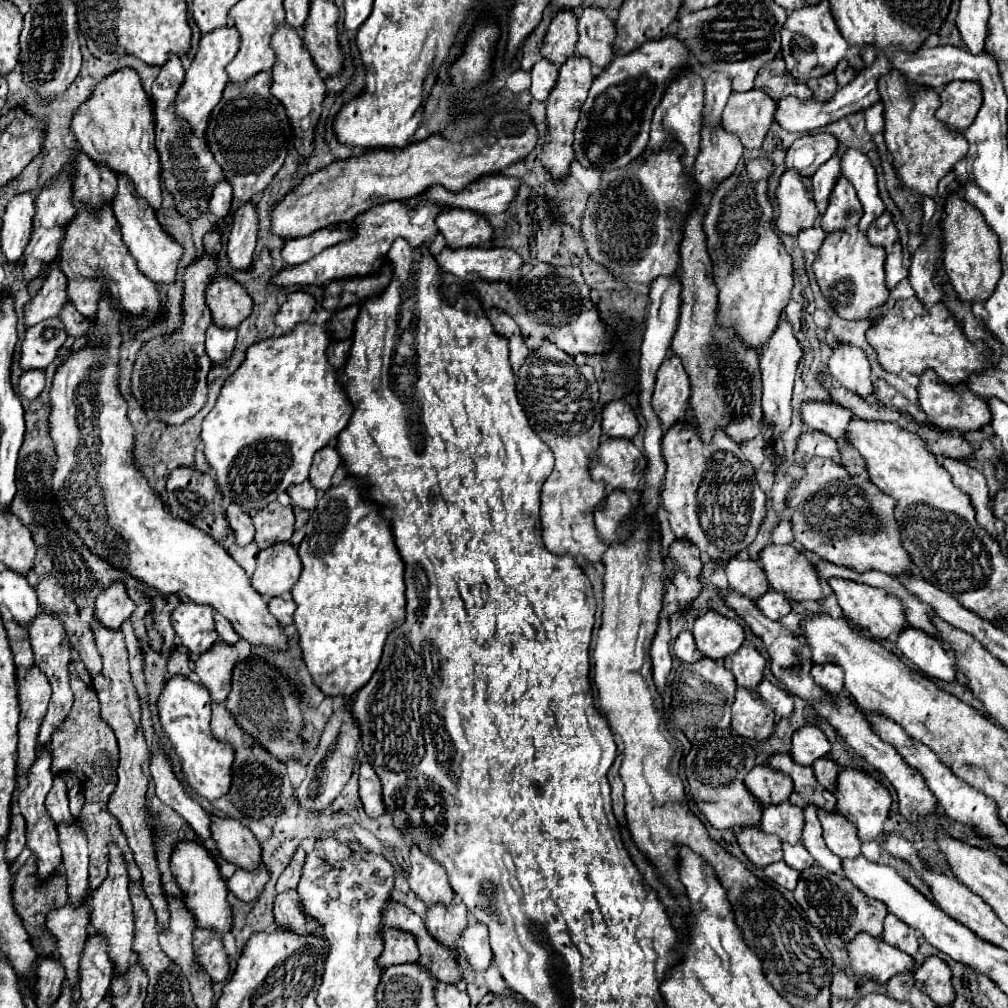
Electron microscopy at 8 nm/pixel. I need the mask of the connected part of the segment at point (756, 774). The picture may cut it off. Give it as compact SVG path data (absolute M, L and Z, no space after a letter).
M755 765L747 775L747 787L751 787L751 793L767 807L767 805L779 805L787 801L793 793L793 781L783 775L769 771L767 765Z

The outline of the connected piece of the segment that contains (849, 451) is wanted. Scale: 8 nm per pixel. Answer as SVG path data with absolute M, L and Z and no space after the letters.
M849 443L841 445L841 465L851 473L851 475L863 475L867 471L865 459L859 455L857 449L853 449Z

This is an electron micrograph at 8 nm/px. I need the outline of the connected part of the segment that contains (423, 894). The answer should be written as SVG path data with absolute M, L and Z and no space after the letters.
M411 845L411 873L409 885L425 905L453 903L453 891L447 873L439 861L423 853L419 845Z

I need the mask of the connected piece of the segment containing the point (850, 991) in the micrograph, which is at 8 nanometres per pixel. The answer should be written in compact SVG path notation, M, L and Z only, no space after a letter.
M837 971L833 975L833 981L831 981L831 993L833 995L853 999L855 997L855 987L857 987L857 979L847 977L845 971Z

